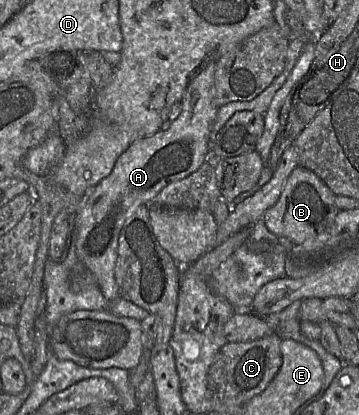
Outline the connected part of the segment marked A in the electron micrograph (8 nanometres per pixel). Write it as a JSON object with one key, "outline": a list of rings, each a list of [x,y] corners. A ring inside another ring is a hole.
{"outline":[[[210,61],[188,84],[180,101],[182,110],[178,118],[170,122],[167,129],[161,129],[154,135],[135,140],[117,159],[112,172],[90,190],[81,207],[76,210],[74,236],[77,257],[94,274],[97,284],[108,302],[120,297],[114,271],[118,238],[126,218],[140,205],[152,205],[156,196],[168,184],[186,178],[211,156],[209,140],[212,125],[218,113],[218,108],[212,103],[216,64],[216,61]]]}

